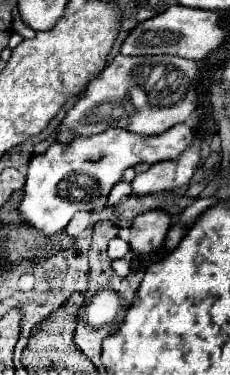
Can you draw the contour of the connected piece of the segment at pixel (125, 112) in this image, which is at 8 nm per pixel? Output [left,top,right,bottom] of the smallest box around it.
[34,55,200,155]

